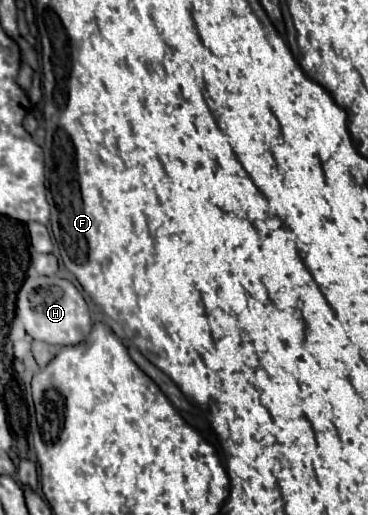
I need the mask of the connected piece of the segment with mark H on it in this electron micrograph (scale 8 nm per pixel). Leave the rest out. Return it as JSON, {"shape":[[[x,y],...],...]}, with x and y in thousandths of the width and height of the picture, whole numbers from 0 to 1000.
{"shape":[[[92,532],[65,544],[43,583],[43,614],[60,621],[71,645],[92,660],[114,660],[152,672],[217,664],[217,656],[228,656],[228,649],[239,649],[250,633],[239,594],[212,559],[190,544],[163,540],[152,532],[147,536]]]}

